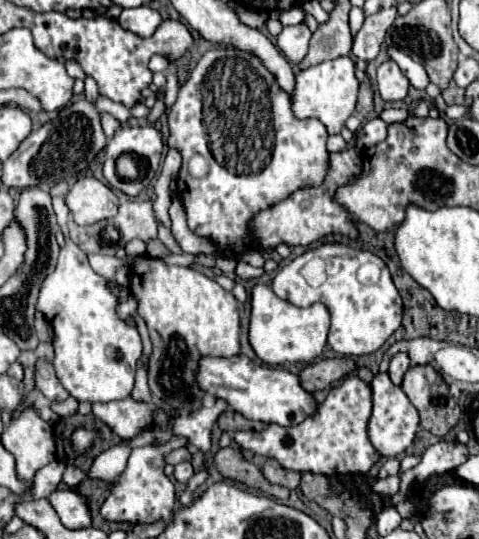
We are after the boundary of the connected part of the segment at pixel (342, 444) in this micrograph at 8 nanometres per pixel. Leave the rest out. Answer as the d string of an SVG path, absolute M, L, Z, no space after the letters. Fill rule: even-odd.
M345 376L343 382L339 386L333 386L329 390L327 398L317 404L317 410L309 418L305 418L301 424L287 426L287 428L277 426L277 424L269 424L263 432L237 432L235 442L243 450L275 458L287 470L295 470L299 473L311 472L325 474L325 476L331 476L331 474L367 474L371 470L371 466L379 460L379 454L367 438L369 416L371 416L371 386L357 376Z

